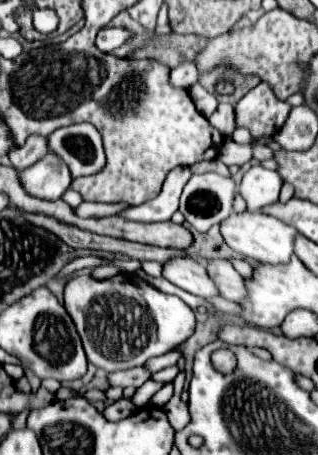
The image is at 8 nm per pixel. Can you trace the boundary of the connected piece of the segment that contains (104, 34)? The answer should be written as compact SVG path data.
M101 28L97 32L97 48L103 52L111 52L119 48L129 38L129 32L123 28Z

